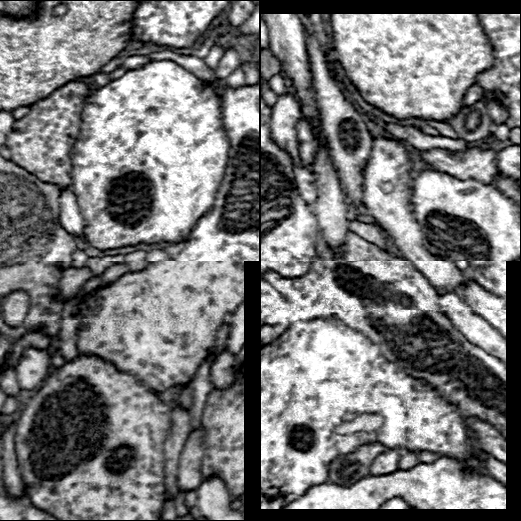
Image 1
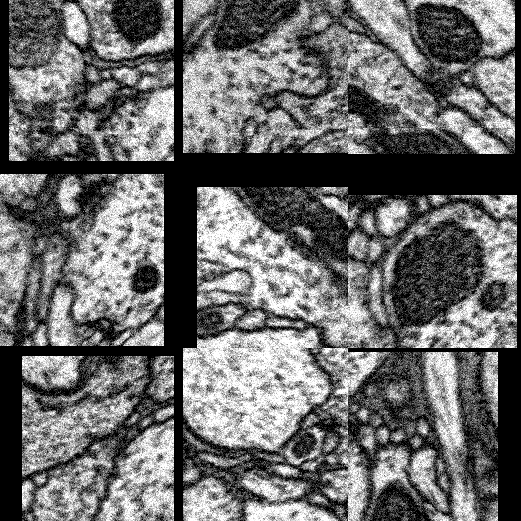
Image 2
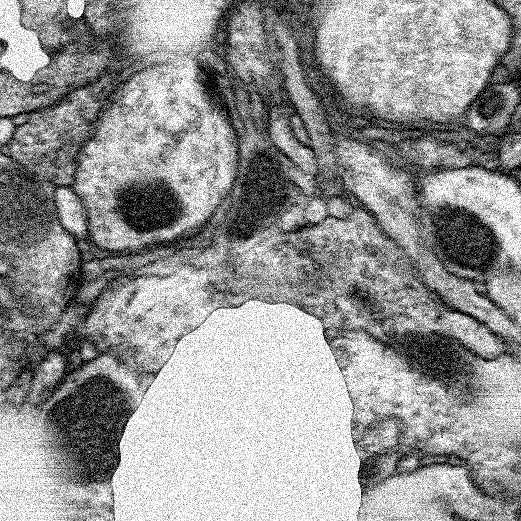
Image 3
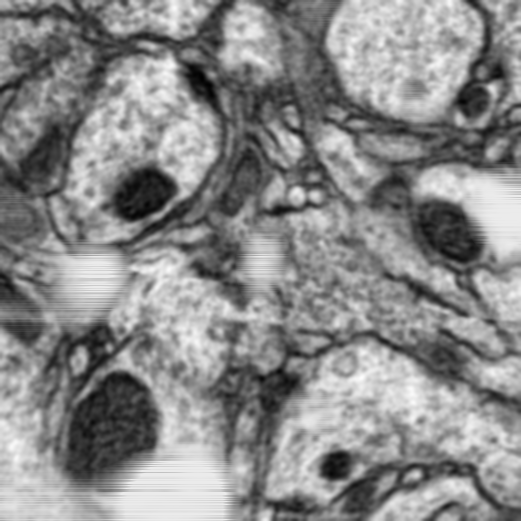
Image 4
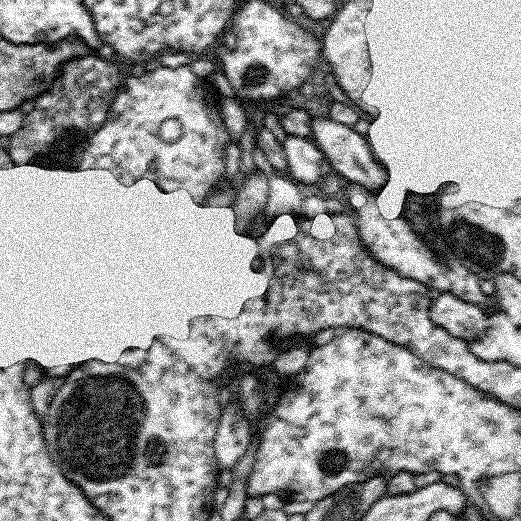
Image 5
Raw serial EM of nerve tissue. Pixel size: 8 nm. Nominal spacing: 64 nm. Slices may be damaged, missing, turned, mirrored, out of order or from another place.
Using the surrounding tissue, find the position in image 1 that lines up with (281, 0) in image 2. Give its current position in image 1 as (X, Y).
(276, 201)

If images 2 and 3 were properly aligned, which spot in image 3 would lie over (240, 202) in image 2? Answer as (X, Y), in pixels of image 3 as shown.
(389, 356)

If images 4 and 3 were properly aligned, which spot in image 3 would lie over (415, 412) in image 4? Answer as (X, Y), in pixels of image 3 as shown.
(409, 407)

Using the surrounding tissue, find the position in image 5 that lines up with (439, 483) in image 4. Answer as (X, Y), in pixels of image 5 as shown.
(426, 489)

